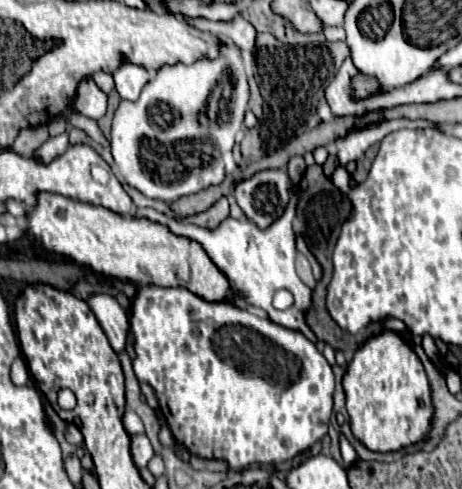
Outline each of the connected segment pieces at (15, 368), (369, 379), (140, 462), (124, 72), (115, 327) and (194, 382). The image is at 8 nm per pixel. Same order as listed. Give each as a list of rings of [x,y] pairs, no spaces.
[[[16,358],[14,364],[12,364],[12,382],[14,382],[16,386],[24,386],[24,384],[29,381],[29,378],[29,370],[26,368],[24,360],[22,360],[22,358]]]
[[[384,330],[356,348],[342,380],[354,436],[372,452],[398,452],[422,442],[434,420],[426,370],[414,348],[396,332]]]
[[[136,434],[132,436],[132,444],[130,444],[130,452],[134,456],[134,462],[138,468],[146,468],[150,458],[154,456],[154,450],[152,450],[152,444],[148,440],[146,434]]]
[[[122,62],[122,66],[112,74],[116,82],[116,90],[124,100],[136,100],[150,80],[150,74],[144,66],[134,66],[132,62]]]
[[[94,292],[88,296],[88,306],[92,308],[94,316],[98,318],[102,330],[106,332],[110,346],[120,352],[126,346],[126,332],[128,332],[128,314],[118,304],[112,294]]]
[[[142,286],[130,304],[134,334],[134,374],[148,382],[176,438],[190,454],[226,460],[232,470],[250,464],[276,464],[296,458],[322,440],[332,414],[334,372],[304,336],[232,304],[210,304],[186,288]]]

